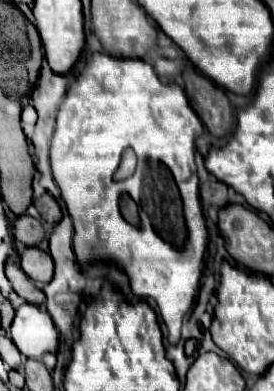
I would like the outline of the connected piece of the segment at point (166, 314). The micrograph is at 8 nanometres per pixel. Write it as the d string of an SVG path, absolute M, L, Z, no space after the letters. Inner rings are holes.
M93 53L59 107L57 129L51 143L53 177L73 217L73 251L79 267L85 269L95 259L109 259L119 265L129 277L133 295L151 297L157 303L159 315L169 329L169 343L173 345L177 345L181 337L185 315L195 307L193 291L189 289L193 289L197 281L199 295L209 243L193 159L195 141L201 135L203 123L191 109L181 87L161 83L153 67L145 61ZM127 147L131 147L139 159L137 173L115 183L113 173ZM151 165L161 171L157 171L159 177L149 175L151 181L159 179L159 183L149 183L149 187L177 187L183 199L183 203L179 199L179 205L163 205L163 209L153 211L155 231L147 217L143 217L141 227L133 227L119 213L121 193L127 193L135 201L137 191L143 191L145 169Z

